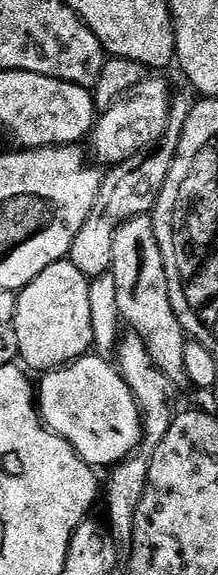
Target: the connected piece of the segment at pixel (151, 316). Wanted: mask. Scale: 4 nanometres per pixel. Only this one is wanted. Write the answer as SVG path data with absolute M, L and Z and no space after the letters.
M140 215L124 222L116 230L114 242L114 256L112 275L115 280L115 286L119 290L118 304L123 321L128 325L132 324L131 329L140 335L151 353L152 362L167 377L174 382L184 380L186 373L185 352L188 345L188 336L182 324L181 315L174 308L172 302L172 286L168 274L168 261L163 254L160 236L151 215Z

